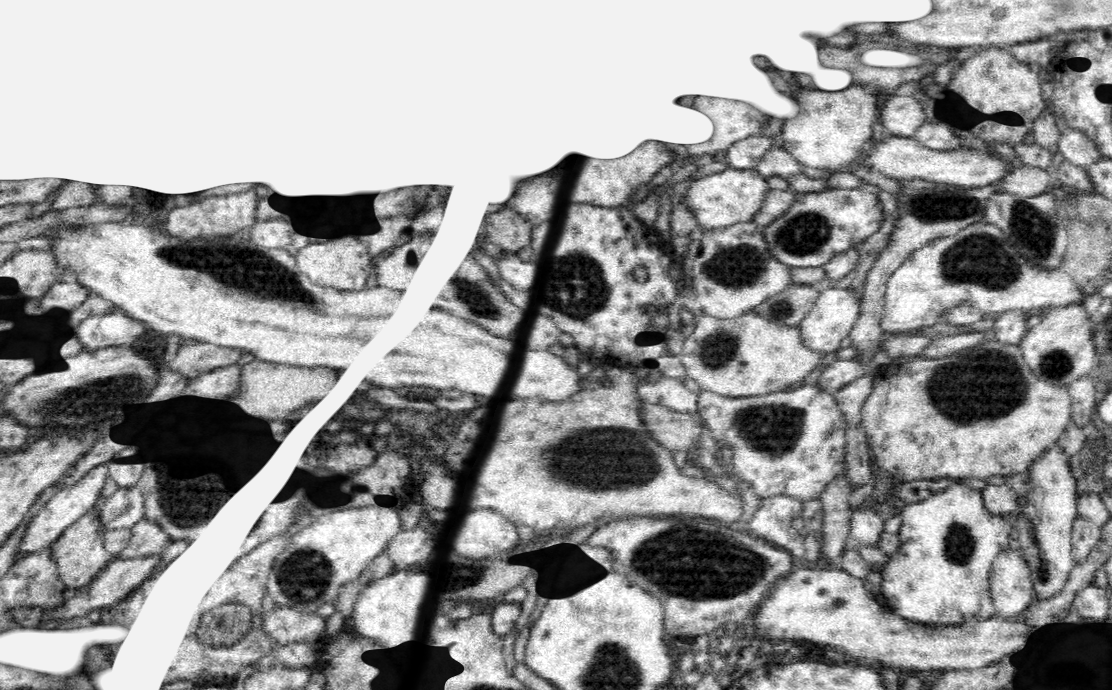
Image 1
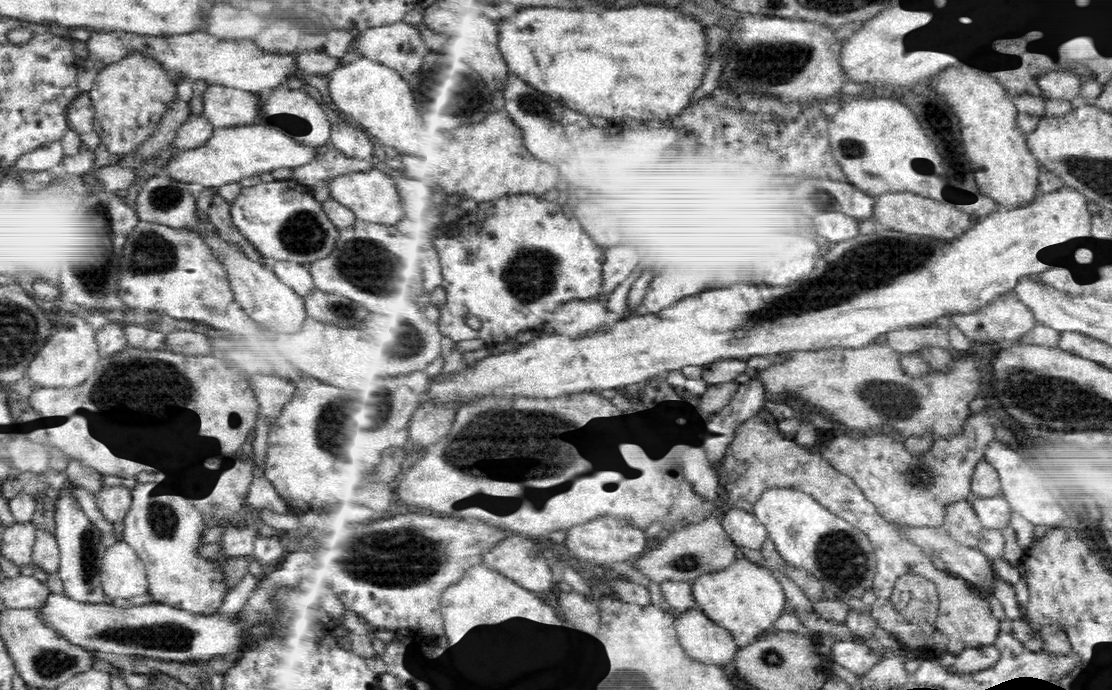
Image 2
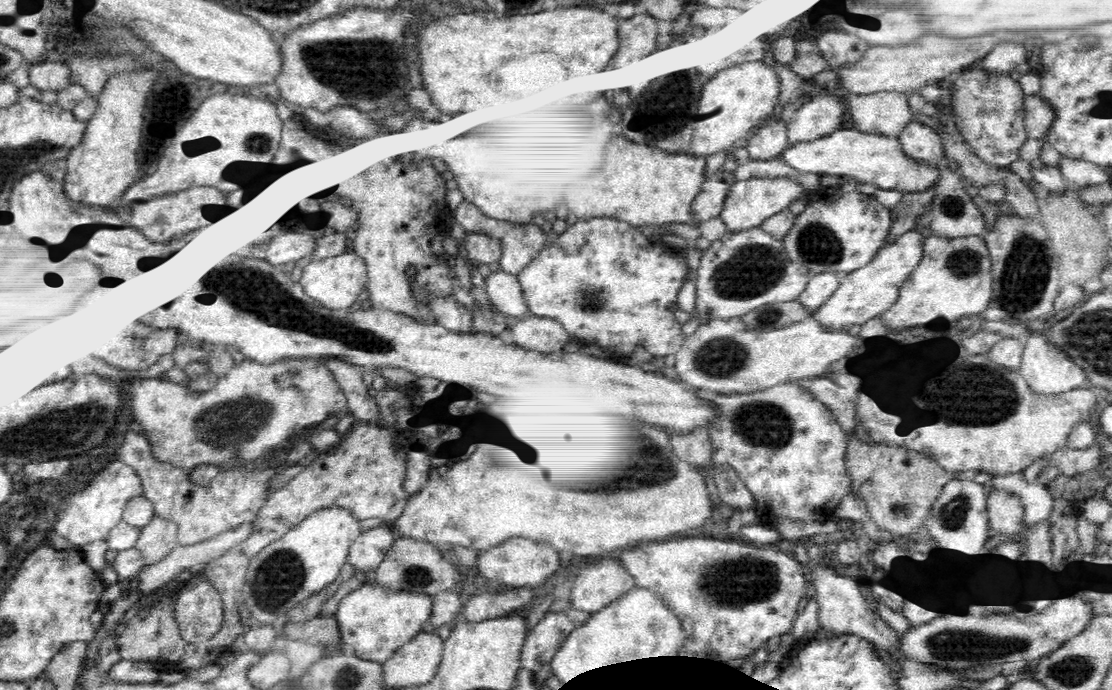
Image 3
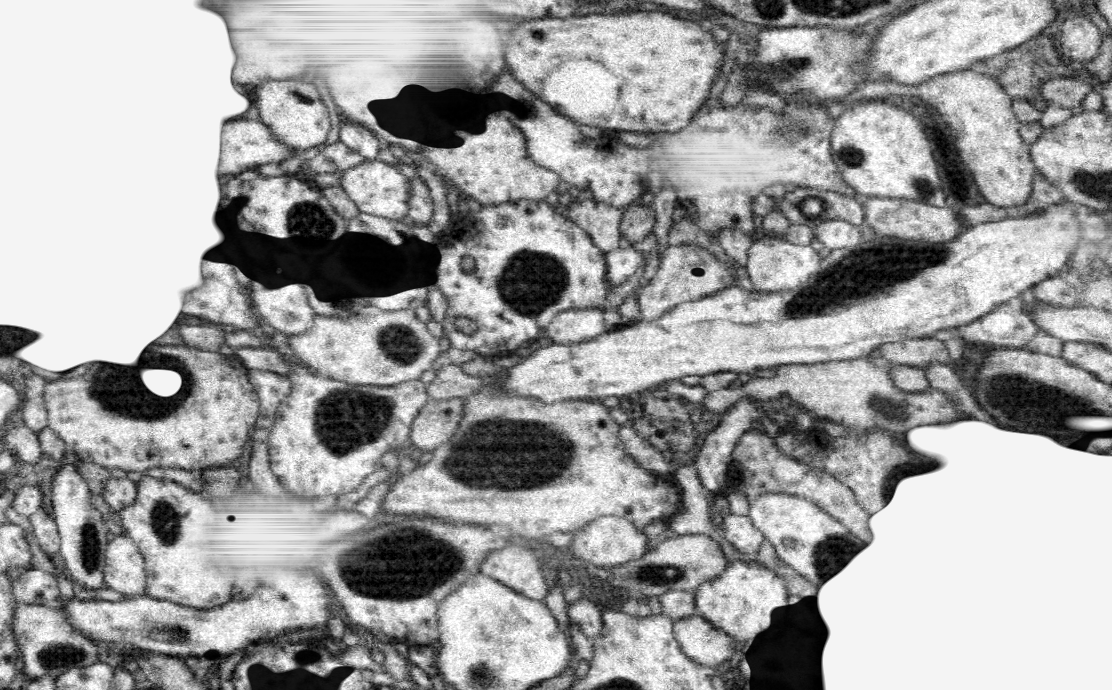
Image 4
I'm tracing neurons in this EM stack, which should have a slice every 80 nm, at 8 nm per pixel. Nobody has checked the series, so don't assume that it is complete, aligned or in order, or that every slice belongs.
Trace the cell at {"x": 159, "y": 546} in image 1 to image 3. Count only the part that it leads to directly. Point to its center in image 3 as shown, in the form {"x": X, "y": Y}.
{"x": 157, "y": 540}

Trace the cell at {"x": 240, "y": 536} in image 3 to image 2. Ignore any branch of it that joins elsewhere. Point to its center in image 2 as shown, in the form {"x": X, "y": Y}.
{"x": 972, "y": 566}

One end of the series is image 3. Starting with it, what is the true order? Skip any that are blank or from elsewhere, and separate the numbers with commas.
3, 2, 4, 1

